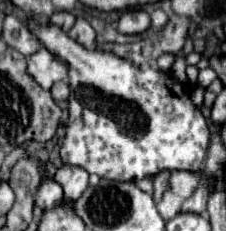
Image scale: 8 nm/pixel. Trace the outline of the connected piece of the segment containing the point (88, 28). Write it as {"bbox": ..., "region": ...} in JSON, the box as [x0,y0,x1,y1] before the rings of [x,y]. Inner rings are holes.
{"bbox":[68,17,96,49],"region":[[[78,17],[76,19],[76,25],[70,29],[68,35],[74,41],[78,41],[80,45],[84,45],[86,49],[90,49],[94,45],[94,41],[96,41],[96,31],[94,31],[94,27],[84,17]]]}

